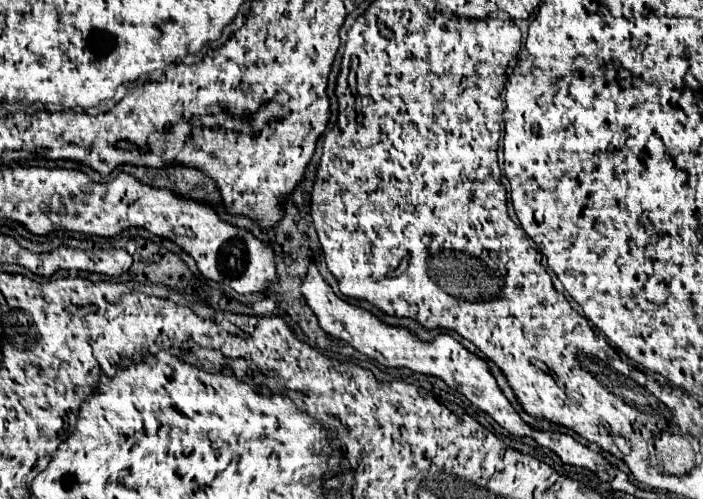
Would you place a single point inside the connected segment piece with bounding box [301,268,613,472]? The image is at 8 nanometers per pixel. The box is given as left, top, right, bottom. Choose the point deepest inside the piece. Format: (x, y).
(445, 358)

